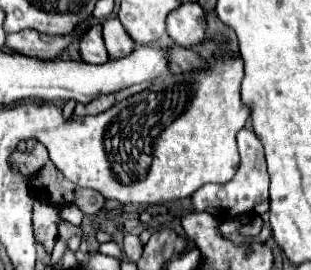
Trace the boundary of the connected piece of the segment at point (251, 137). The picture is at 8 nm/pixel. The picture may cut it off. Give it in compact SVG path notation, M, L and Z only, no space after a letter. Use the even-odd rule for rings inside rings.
M243 128L237 134L237 144L239 144L239 154L241 154L241 164L237 168L237 174L233 180L225 184L205 184L197 192L191 194L191 204L195 212L211 212L219 220L233 220L239 216L261 216L269 210L269 176L267 176L267 166L265 166L265 156L263 156L263 146L261 140L255 136L253 130Z

